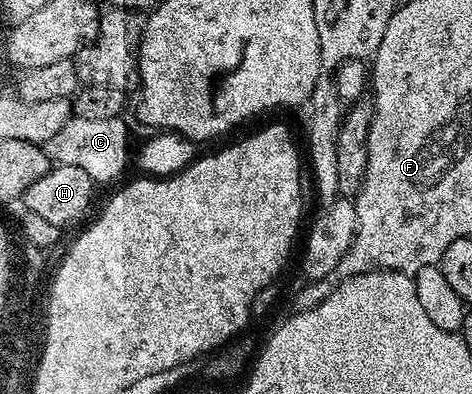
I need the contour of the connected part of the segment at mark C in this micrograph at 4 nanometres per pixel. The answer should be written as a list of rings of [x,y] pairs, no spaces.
[[[70,116],[65,121],[64,128],[60,128],[60,132],[51,133],[44,146],[51,163],[84,168],[95,184],[110,182],[125,172],[126,161],[129,158],[131,161],[132,152],[130,156],[130,130],[122,118],[88,120]]]

